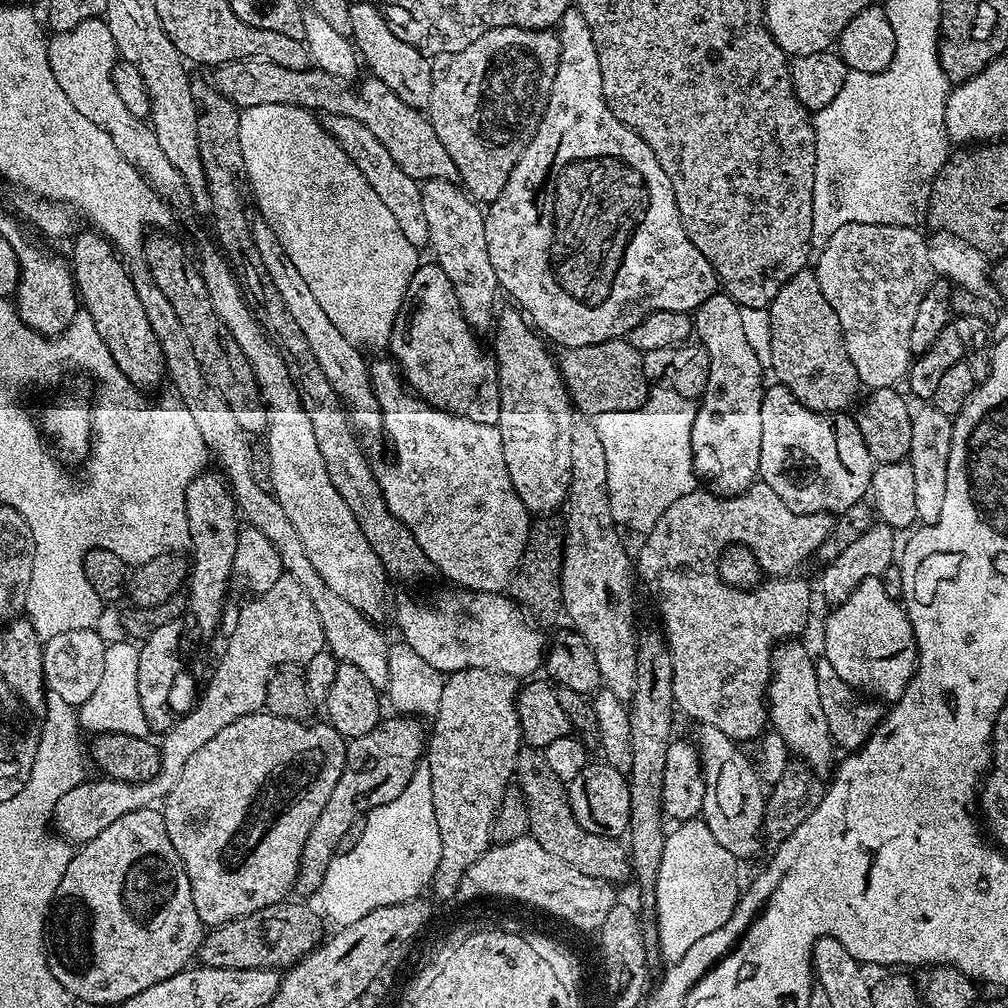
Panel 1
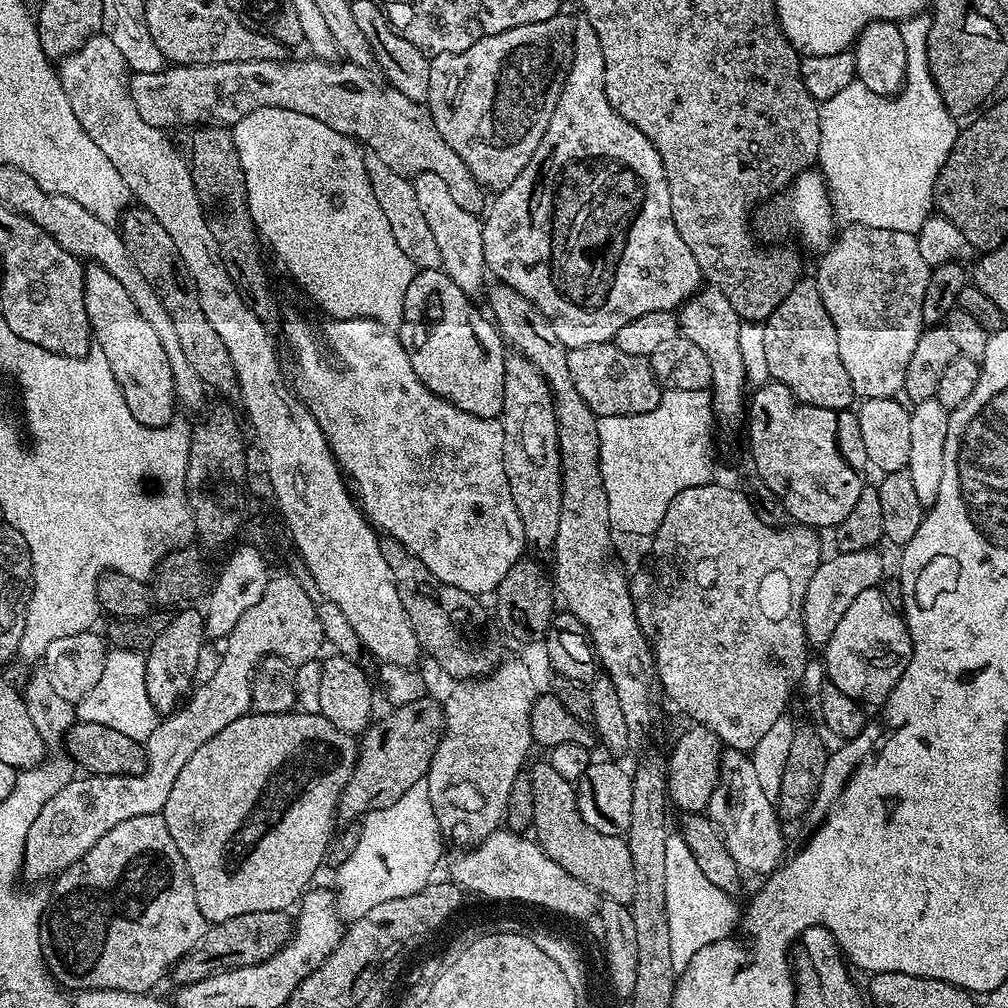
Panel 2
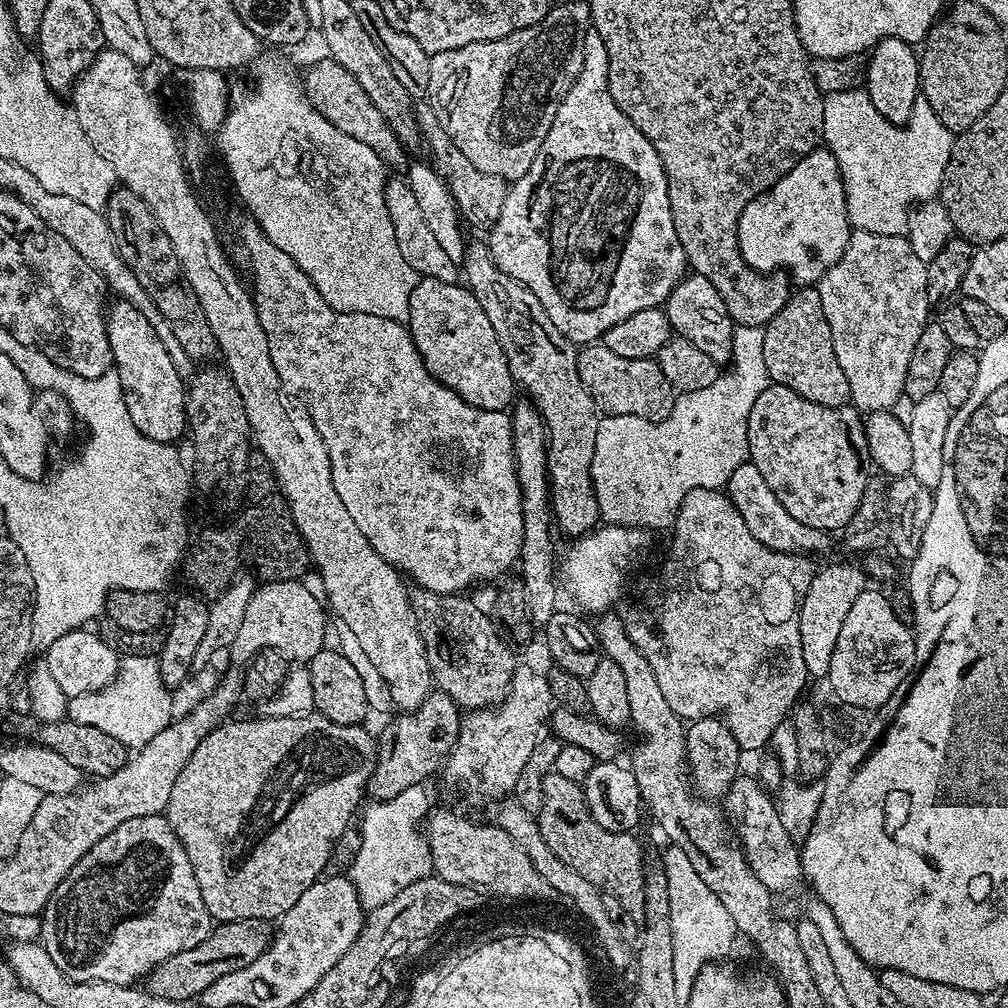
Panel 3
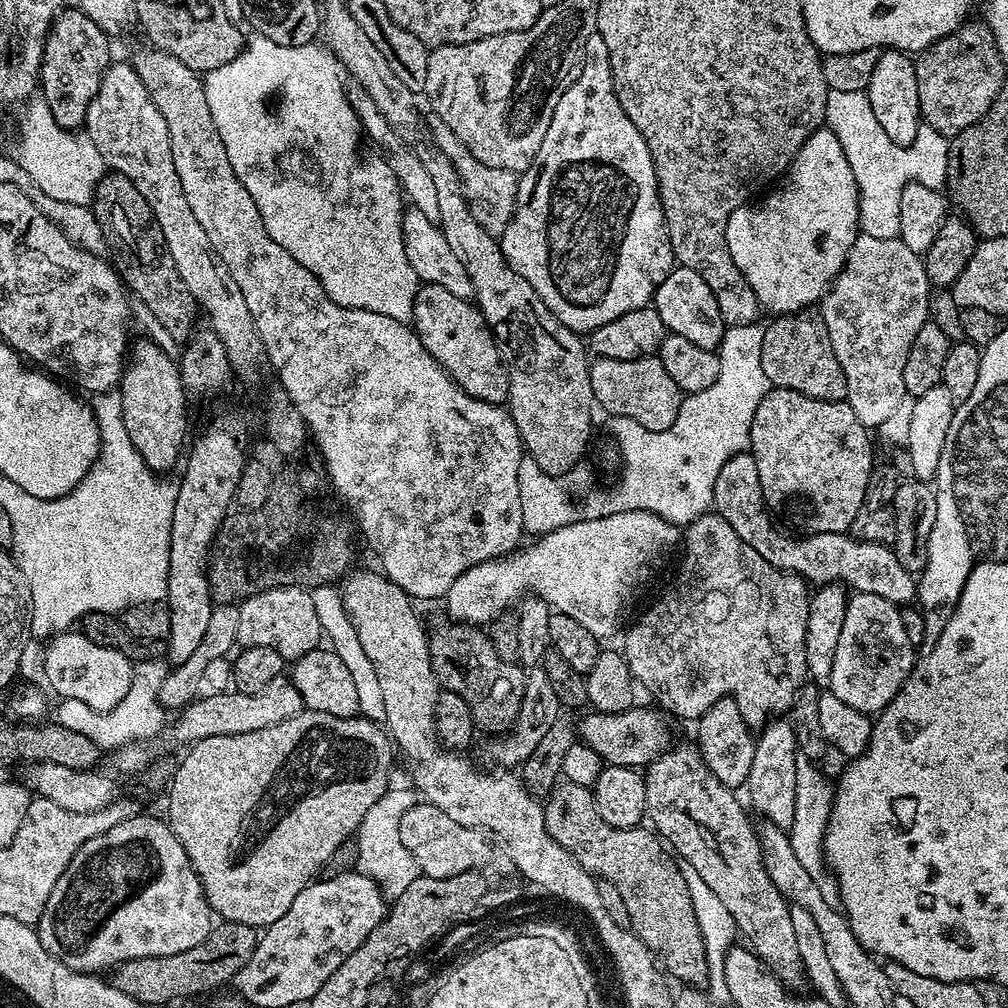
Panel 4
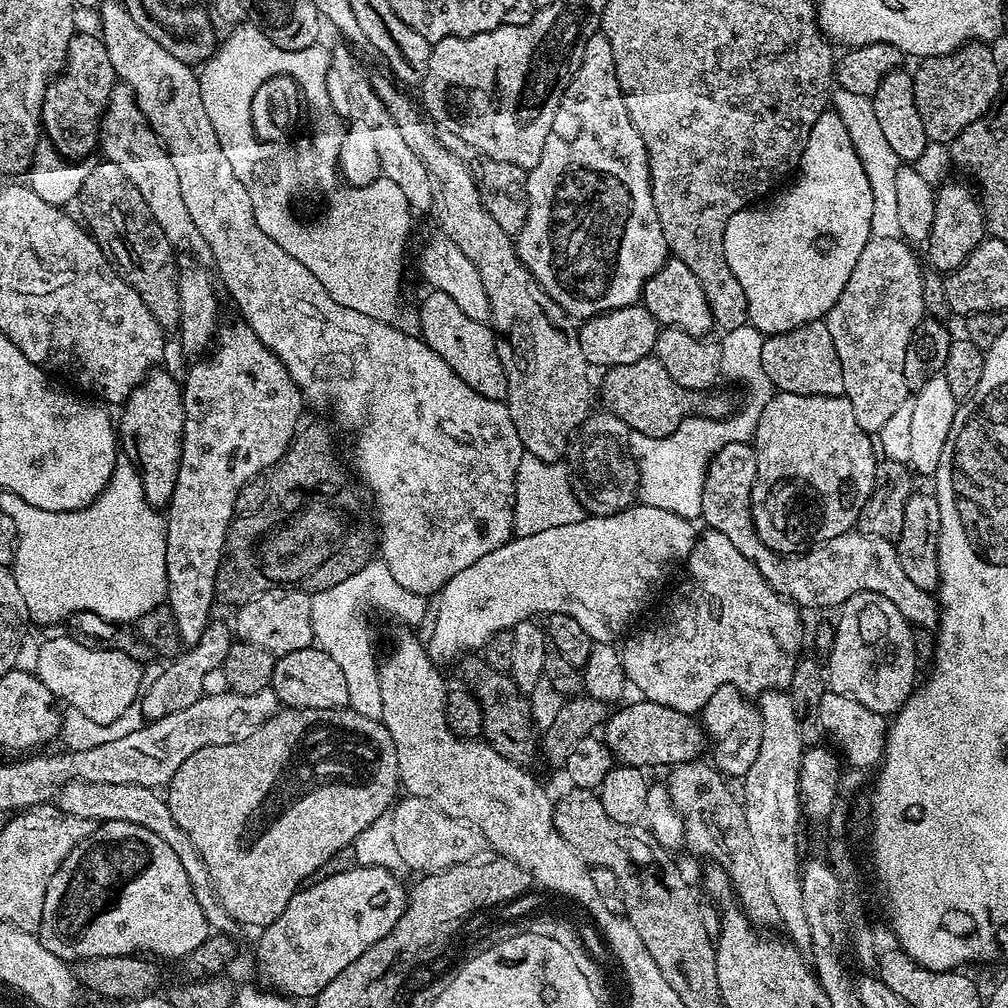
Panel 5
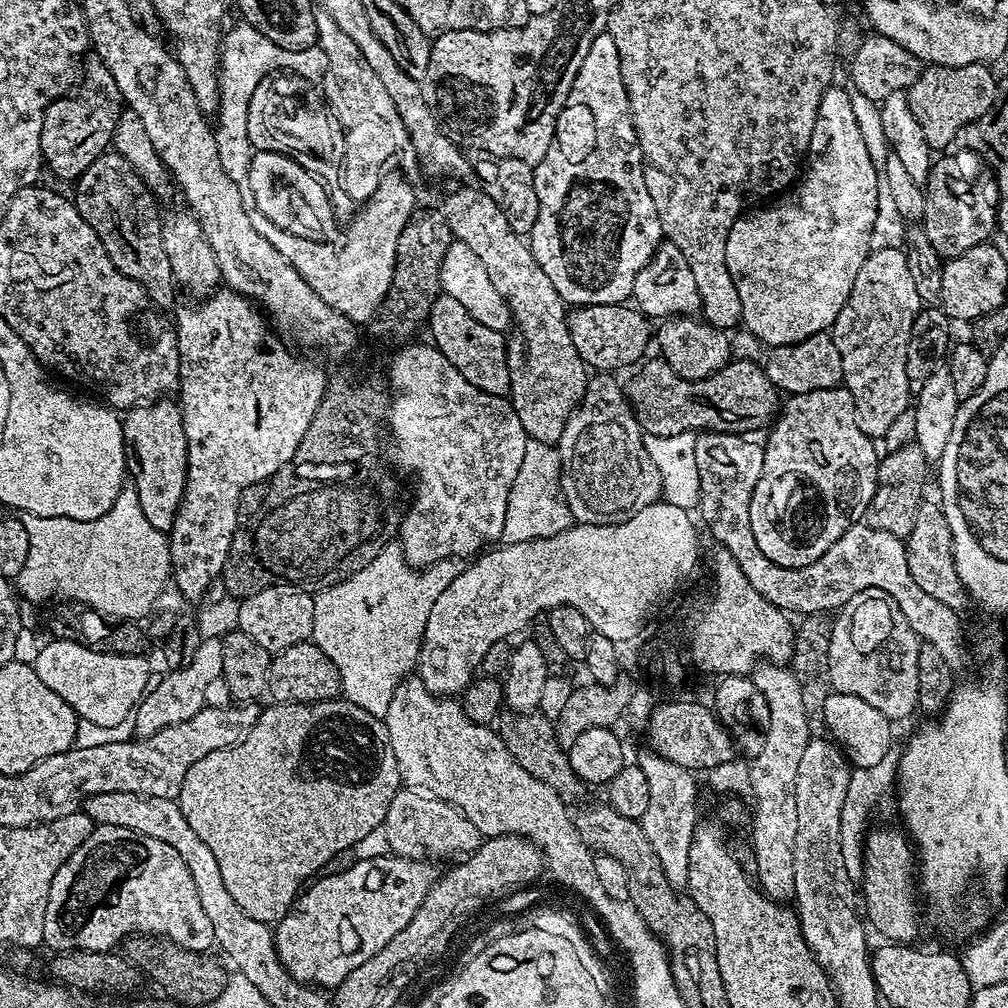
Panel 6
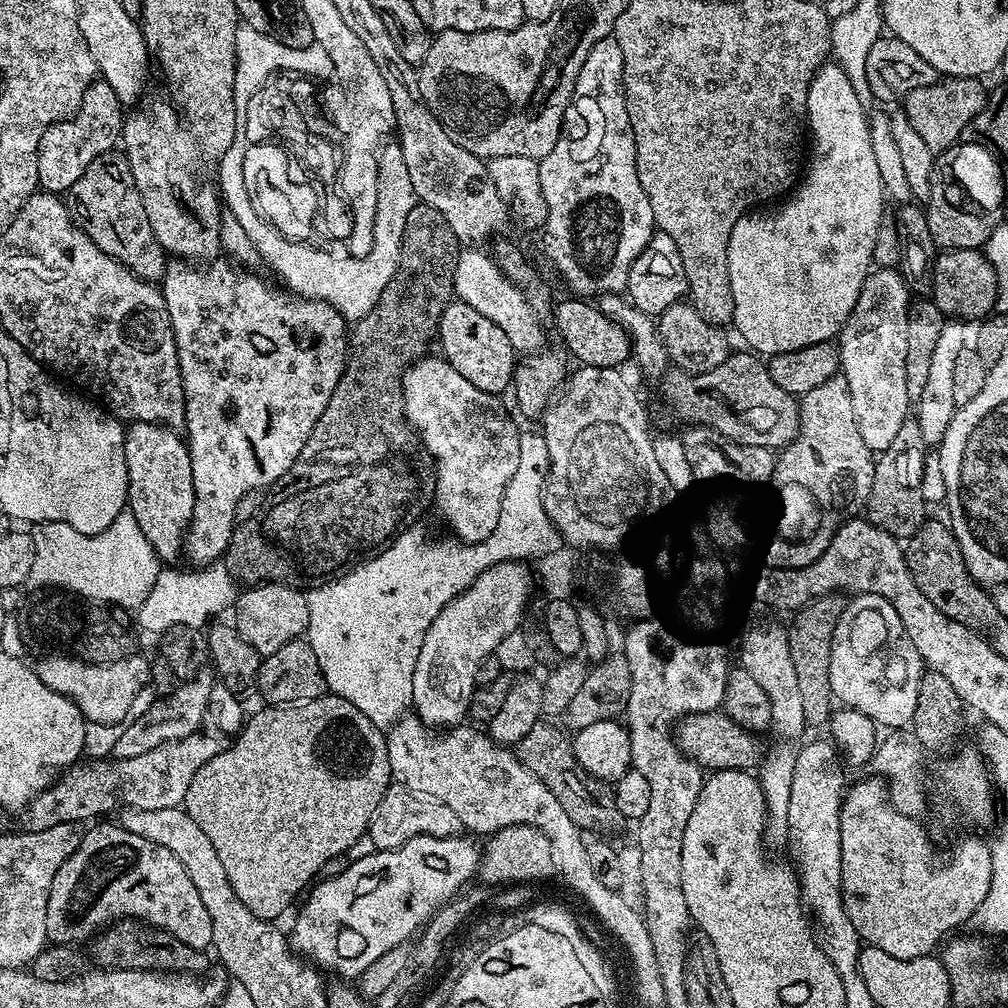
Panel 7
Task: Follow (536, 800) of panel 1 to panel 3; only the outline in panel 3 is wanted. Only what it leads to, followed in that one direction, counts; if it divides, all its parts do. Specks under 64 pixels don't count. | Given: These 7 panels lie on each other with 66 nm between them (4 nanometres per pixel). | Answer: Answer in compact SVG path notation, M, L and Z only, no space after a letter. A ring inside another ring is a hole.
M555 770L542 778L542 810L536 816L542 842L554 850L570 870L582 874L586 882L606 896L618 898L629 917L644 915L644 852L632 832L615 832L598 826L586 806L583 787Z

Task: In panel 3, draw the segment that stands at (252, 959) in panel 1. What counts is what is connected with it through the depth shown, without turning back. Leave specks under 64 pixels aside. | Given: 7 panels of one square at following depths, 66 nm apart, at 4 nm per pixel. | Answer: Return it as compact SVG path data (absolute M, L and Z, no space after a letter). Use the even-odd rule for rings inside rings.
M246 918L245 920L226 920L217 923L209 934L194 950L182 950L182 954L174 954L174 958L166 958L153 972L146 977L146 990L158 998L170 998L187 1002L195 1001L210 986L210 982L218 982L222 974L234 974L234 970L242 970L242 966L250 966L268 948L268 941L274 935L274 928L269 921Z

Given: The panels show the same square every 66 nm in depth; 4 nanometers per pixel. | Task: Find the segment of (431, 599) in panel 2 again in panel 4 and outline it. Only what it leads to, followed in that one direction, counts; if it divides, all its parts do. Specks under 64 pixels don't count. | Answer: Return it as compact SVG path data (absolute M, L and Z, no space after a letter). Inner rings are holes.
M448 622L431 629L428 637L430 662L437 685L445 692L456 692L470 706L477 729L500 734L516 721L524 693L525 669L519 663L503 660L492 649L483 627L467 622Z

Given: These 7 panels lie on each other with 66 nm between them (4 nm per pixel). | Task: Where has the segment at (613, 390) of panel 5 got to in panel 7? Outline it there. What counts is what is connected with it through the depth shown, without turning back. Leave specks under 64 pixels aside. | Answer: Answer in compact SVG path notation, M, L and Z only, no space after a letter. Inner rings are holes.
M733 351L726 362L722 362L722 366L714 366L714 370L709 372L675 374L676 376L670 377L664 388L664 400L668 403L669 410L688 420L684 422L689 425L713 428L736 443L782 450L800 435L800 406L797 397L782 390L782 386L778 386L778 382L770 378L767 363L759 355L743 351Z

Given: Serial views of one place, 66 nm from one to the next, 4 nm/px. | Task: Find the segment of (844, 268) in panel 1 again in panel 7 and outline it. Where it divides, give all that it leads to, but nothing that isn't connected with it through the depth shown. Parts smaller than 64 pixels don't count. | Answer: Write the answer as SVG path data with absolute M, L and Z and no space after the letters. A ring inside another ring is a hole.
M877 267L869 271L858 294L858 302L854 302L854 310L850 318L846 318L838 337L840 372L846 378L846 386L850 386L850 402L854 402L858 434L862 434L862 442L866 442L874 454L885 452L890 442L894 442L898 430L902 430L902 422L910 416L910 401L906 394L906 322L909 307L910 289L903 275L895 267Z

